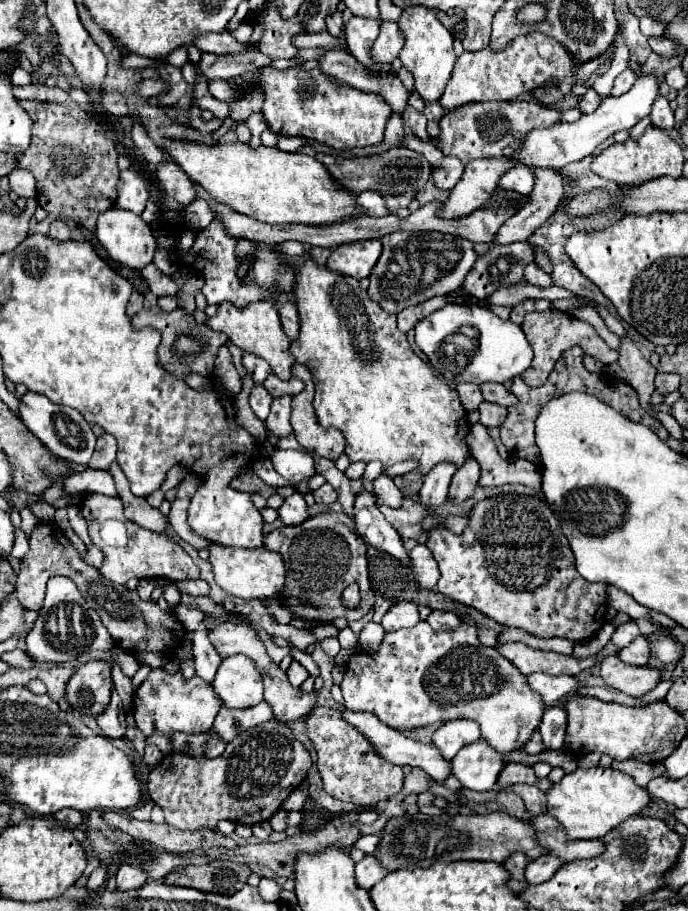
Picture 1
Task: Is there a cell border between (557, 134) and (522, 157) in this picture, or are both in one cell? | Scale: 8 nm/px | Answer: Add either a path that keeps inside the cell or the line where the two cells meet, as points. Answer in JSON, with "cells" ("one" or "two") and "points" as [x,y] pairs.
{"cells":"one","points":[[522,156]]}

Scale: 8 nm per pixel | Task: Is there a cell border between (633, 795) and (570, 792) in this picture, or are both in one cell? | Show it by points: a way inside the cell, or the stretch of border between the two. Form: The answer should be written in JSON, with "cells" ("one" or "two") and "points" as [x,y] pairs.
{"cells":"one","points":[[601,798]]}

